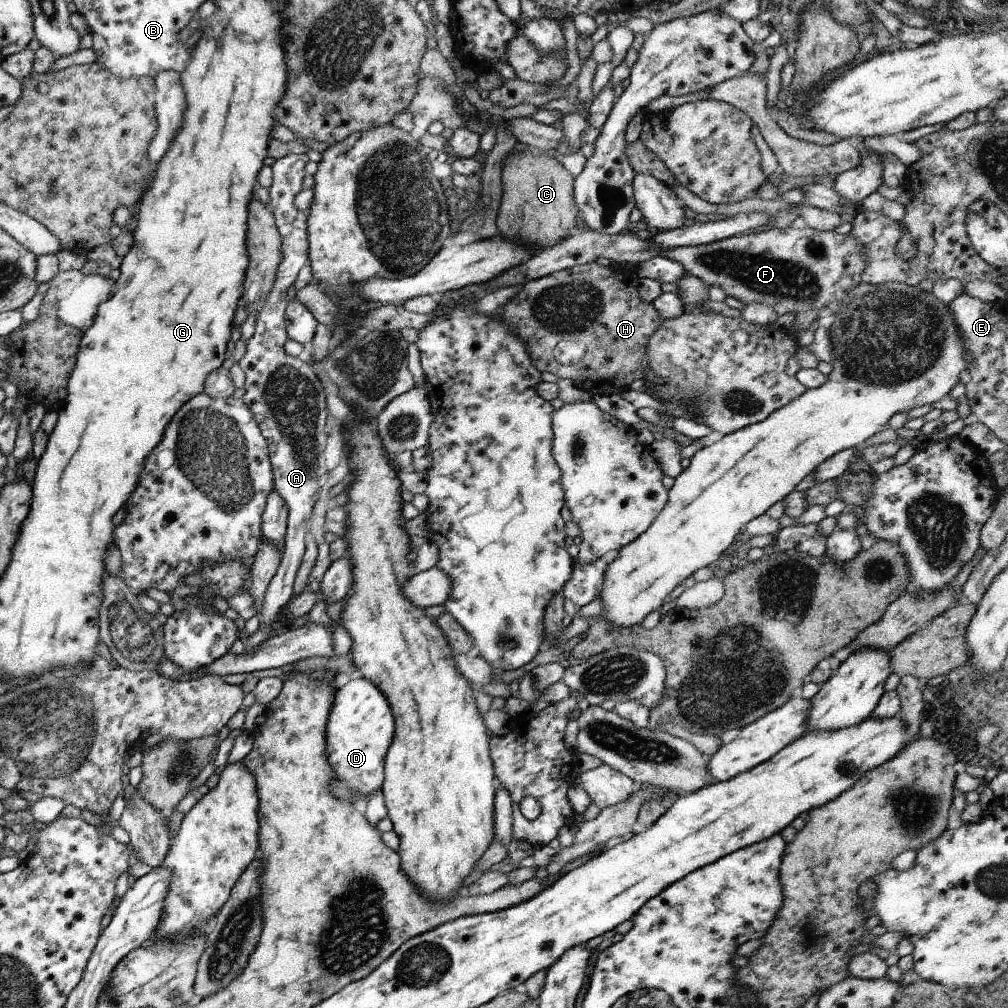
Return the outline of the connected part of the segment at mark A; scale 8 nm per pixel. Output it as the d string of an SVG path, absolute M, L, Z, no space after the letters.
M287 154L275 159L270 166L272 181L268 188L269 208L271 208L280 236L281 262L277 265L273 288L263 308L257 314L253 334L245 345L245 353L237 362L244 374L242 388L245 392L240 399L245 406L248 406L261 436L265 439L272 470L273 490L281 496L287 508L286 531L280 563L265 589L261 612L256 615L258 628L249 635L249 638L243 640L245 654L255 650L263 640L267 640L272 635L269 626L277 618L277 610L283 608L291 598L293 578L299 568L308 539L308 519L321 483L328 472L324 448L327 438L326 395L329 391L321 387L309 364L286 354L283 350L283 344L288 340L284 327L284 310L292 292L292 284L297 278L297 272L305 264L308 254L307 226L305 226L308 210L297 210L293 204L293 198L303 184L307 161L307 156Z

